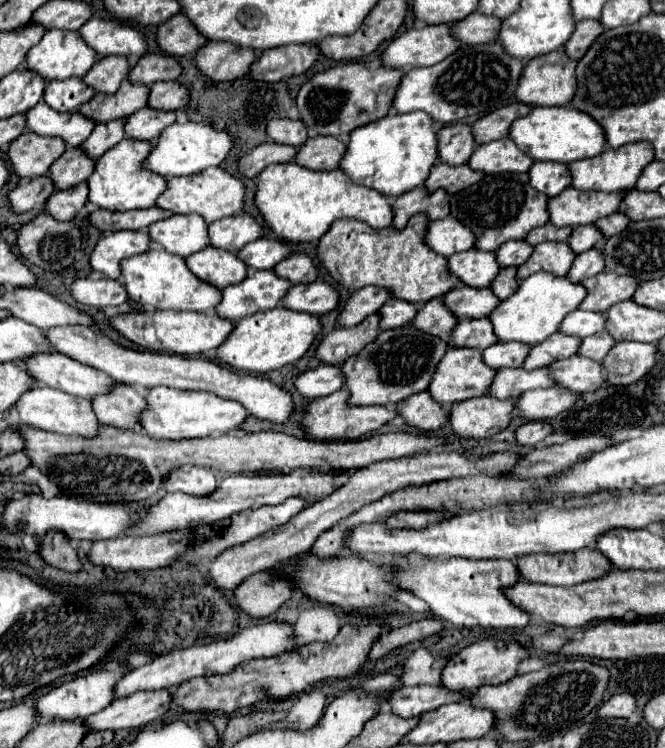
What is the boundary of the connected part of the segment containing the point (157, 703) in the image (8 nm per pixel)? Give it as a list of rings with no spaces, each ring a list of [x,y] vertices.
[[[134,692],[124,700],[114,700],[102,712],[88,716],[86,726],[90,730],[120,730],[120,728],[144,728],[148,722],[164,716],[172,708],[172,692]]]

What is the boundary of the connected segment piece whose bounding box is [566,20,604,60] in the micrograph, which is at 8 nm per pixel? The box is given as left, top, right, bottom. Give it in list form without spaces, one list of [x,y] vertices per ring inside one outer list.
[[[580,20],[580,22],[576,22],[576,30],[566,44],[566,56],[572,58],[572,60],[580,60],[580,56],[584,56],[584,52],[596,40],[596,36],[602,34],[602,30],[604,28],[598,20]]]

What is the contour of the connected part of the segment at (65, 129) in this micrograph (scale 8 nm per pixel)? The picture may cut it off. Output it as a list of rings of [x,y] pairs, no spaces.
[[[44,100],[26,112],[26,128],[38,136],[58,136],[66,146],[80,146],[92,132],[96,122],[80,116],[80,112],[56,112]]]

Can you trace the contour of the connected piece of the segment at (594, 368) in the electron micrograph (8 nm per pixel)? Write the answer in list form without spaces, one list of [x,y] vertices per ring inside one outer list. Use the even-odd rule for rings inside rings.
[[[570,356],[564,360],[552,362],[548,366],[548,374],[558,386],[578,394],[594,392],[606,384],[606,374],[600,362],[594,362],[582,356]]]

